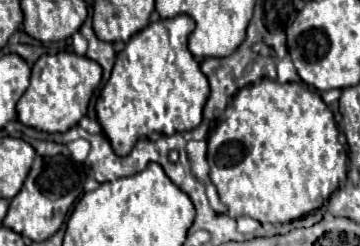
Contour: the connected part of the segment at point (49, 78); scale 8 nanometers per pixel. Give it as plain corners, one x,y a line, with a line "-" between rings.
60,51
58,55
42,55
32,65
30,87
16,105
18,119
38,131
64,133
70,127
78,125
78,121
86,115
88,101
94,89
100,85
100,79
102,67
98,67
98,63
88,57
80,57
68,51

